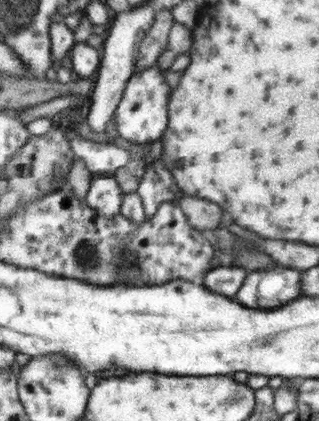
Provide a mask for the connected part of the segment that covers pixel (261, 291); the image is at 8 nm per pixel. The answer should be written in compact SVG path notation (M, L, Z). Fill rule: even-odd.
M282 265L265 268L265 271L250 271L246 277L241 291L237 293L236 299L239 303L245 303L251 309L277 309L293 302L302 295L301 271L289 269Z

